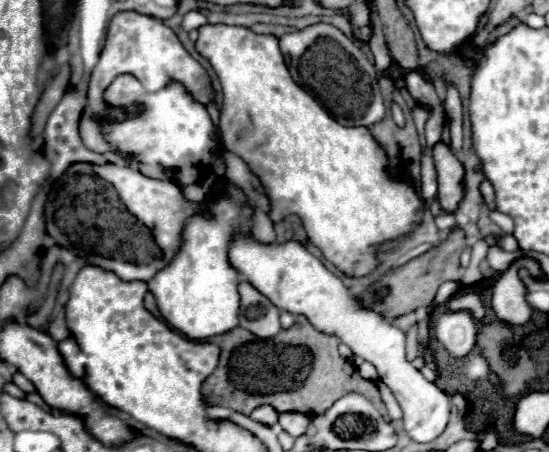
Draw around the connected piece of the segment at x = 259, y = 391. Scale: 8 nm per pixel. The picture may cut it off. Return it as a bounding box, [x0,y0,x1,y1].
[202,317,386,415]

